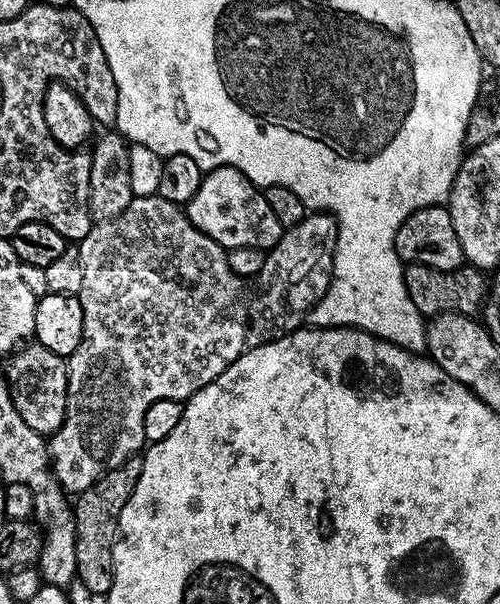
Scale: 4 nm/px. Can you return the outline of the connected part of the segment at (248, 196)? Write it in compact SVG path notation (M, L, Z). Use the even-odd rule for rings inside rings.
M226 165L210 170L204 176L197 195L185 206L187 217L209 239L213 239L224 249L253 247L269 251L283 238L283 225L277 223L277 215L269 208L266 192L241 172Z

